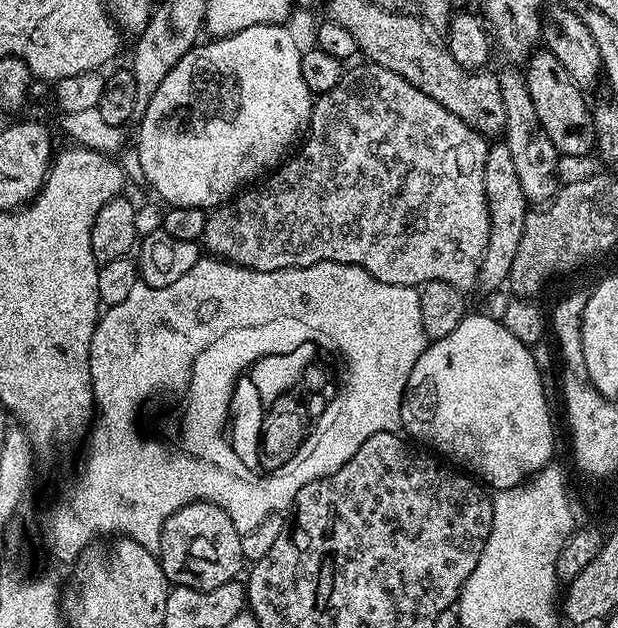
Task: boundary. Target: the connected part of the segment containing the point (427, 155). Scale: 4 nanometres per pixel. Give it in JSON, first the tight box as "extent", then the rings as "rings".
{"extent":[202,62,490,290],"rings":[[[360,62],[357,68],[349,67],[345,71],[344,77],[340,79],[338,86],[334,86],[334,90],[326,90],[326,94],[315,97],[310,127],[307,129],[306,139],[299,145],[300,153],[298,148],[295,154],[289,155],[275,171],[265,175],[255,186],[241,191],[235,198],[208,212],[206,230],[202,237],[203,247],[207,251],[209,248],[212,251],[209,253],[213,257],[227,260],[229,264],[237,264],[243,268],[256,268],[260,272],[273,272],[283,268],[305,268],[325,260],[359,264],[362,270],[378,278],[378,282],[390,282],[394,286],[416,288],[431,280],[441,280],[450,282],[450,286],[461,290],[469,290],[468,288],[472,287],[475,289],[480,275],[480,263],[490,234],[484,181],[488,145],[489,141],[474,131],[469,124],[462,122],[462,118],[450,114],[446,106],[438,106],[438,102],[434,102],[430,94],[422,94],[420,88],[406,82],[406,78],[394,74],[394,70],[371,62]]]}

